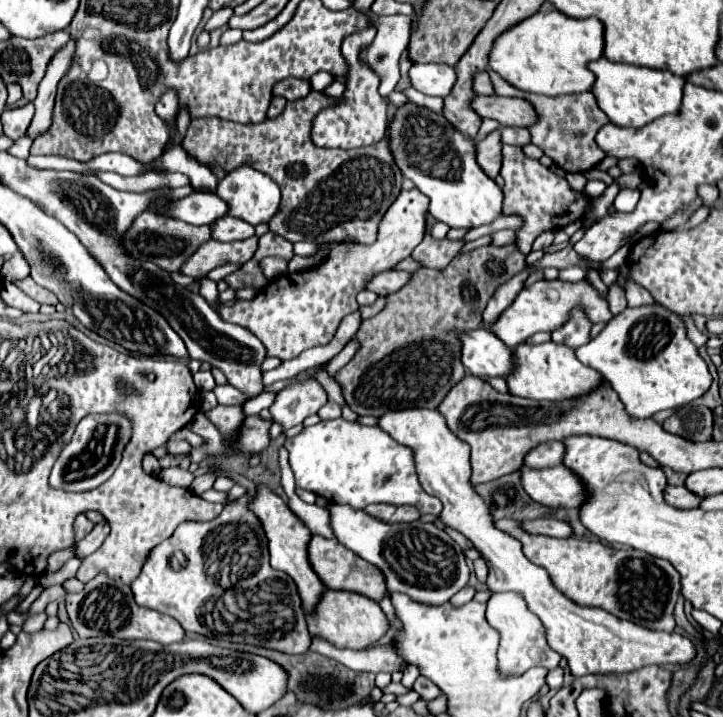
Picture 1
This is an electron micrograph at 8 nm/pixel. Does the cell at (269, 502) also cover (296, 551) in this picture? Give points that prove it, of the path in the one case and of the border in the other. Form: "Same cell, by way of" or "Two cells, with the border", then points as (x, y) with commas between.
Same cell, by way of (274, 531)

